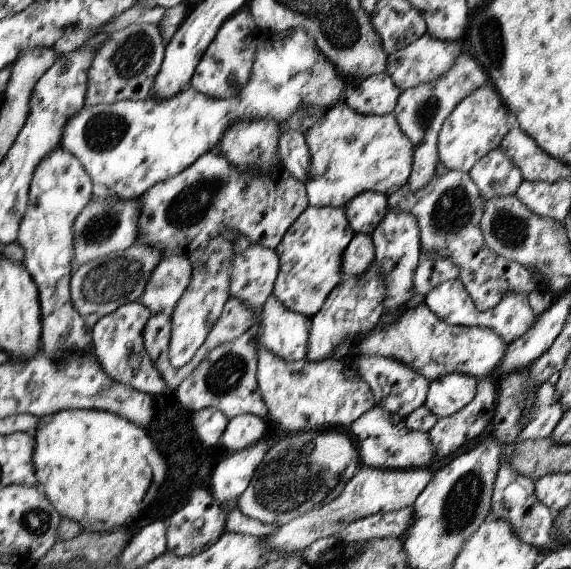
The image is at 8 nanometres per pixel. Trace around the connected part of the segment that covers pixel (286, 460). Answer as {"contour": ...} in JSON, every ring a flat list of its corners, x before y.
{"contour":[[347,430,302,431,282,438,268,450,264,464,240,497,238,508,244,516,262,524,285,525,338,498,361,466,360,454]]}

